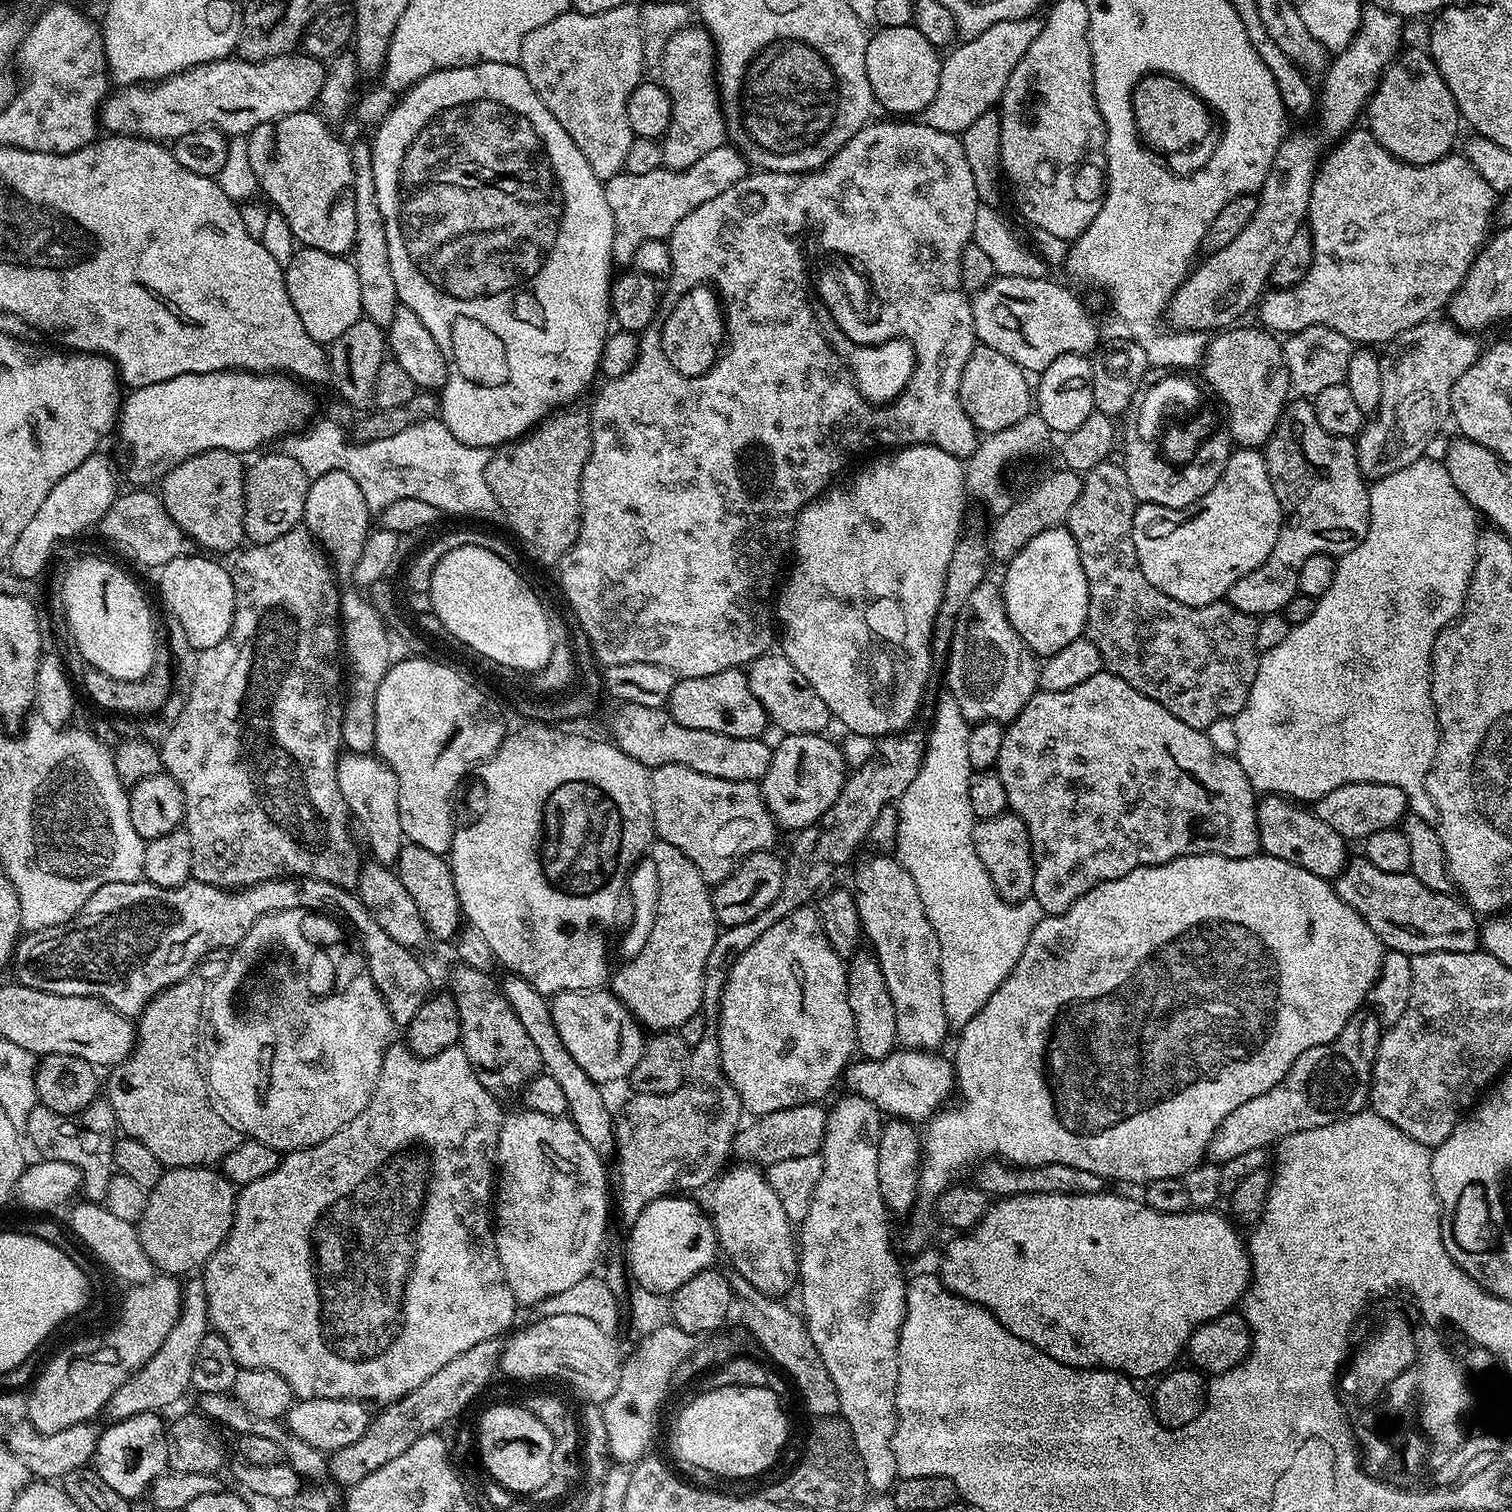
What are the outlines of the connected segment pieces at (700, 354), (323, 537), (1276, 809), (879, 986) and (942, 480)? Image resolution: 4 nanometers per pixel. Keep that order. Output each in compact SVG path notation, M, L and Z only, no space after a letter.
M700 285L681 293L677 300L670 314L661 323L662 352L668 364L683 376L703 376L719 359L726 336L719 295L711 287Z
M327 472L309 483L302 524L324 549L335 571L341 577L353 575L358 558L362 558L362 546L366 546L370 525L370 509L358 482L345 472Z
M1268 794L1257 803L1258 834L1263 855L1282 858L1282 862L1290 862L1294 866L1302 866L1302 870L1310 870L1310 874L1318 874L1318 878L1329 882L1336 877L1350 859L1349 845L1338 834L1318 818L1315 811L1308 812L1304 806L1297 806L1285 797Z
M861 950L851 957L847 969L848 997L850 998L850 1010L854 1014L856 1047L859 1055L866 1060L886 1058L897 1047L898 1041L894 1002L890 998L890 990L886 990L886 978L882 974L882 966L871 951Z
M915 444L909 448L902 448L893 451L891 454L884 454L881 460L876 460L872 464L872 468L864 468L849 484L844 484L841 488L832 486L825 491L824 495L813 500L811 504L806 505L799 516L796 517L796 527L794 529L794 552L796 548L796 565L792 568L792 573L788 576L788 581L779 589L778 595L774 600L774 616L778 621L778 632L784 635L784 648L782 647L782 655L790 662L794 662L794 666L798 670L798 674L802 674L802 678L806 678L806 682L810 682L810 686L814 686L818 698L822 698L822 702L826 702L829 712L832 713L832 719L838 725L849 728L856 736L872 736L871 738L883 738L885 736L894 736L903 734L913 727L912 719L916 716L916 711L920 708L920 698L924 694L924 686L928 682L928 674L932 670L934 657L932 655L932 630L936 627L936 615L940 613L940 604L944 600L944 583L946 582L946 570L950 566L950 558L956 549L956 542L962 535L960 529L960 519L964 516L964 498L966 499L966 491L964 486L964 465L961 457L946 454L946 450L935 448L929 444Z

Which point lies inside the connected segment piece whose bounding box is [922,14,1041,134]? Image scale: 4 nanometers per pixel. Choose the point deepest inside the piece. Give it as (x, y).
(973, 77)

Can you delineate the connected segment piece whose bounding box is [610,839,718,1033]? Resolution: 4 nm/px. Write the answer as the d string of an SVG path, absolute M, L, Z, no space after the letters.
M661 839L651 845L650 857L658 872L657 916L654 918L654 928L638 956L629 959L624 964L625 968L620 968L617 972L615 969L610 980L610 991L632 1011L645 1029L653 1033L671 1032L680 1029L687 1020L700 1012L700 1003L704 997L704 967L710 949L714 947L718 925L712 909L710 885L702 878L698 866L690 862L690 858L686 858L686 854L678 850L678 846L670 846L670 842Z

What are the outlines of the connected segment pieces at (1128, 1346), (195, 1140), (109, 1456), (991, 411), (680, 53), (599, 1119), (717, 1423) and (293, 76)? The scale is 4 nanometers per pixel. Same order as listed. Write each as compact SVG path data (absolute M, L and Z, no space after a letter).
M1105 1190L1098 1194L1030 1194L1029 1196L1005 1196L997 1199L989 1207L988 1213L977 1222L976 1227L967 1229L963 1234L957 1235L960 1236L957 1240L949 1242L948 1249L944 1252L944 1261L941 1262L940 1269L938 1269L938 1275L955 1296L961 1296L964 1300L969 1300L971 1304L982 1304L987 1312L994 1314L994 1318L1002 1327L1010 1330L1010 1334L1022 1338L1022 1342L1030 1342L1030 1346L1042 1350L1047 1356L1054 1358L1060 1364L1065 1364L1071 1368L1106 1368L1110 1372L1119 1372L1129 1378L1135 1378L1137 1381L1144 1380L1147 1376L1156 1378L1169 1371L1179 1361L1176 1359L1180 1355L1182 1357L1185 1355L1188 1339L1196 1330L1201 1328L1206 1322L1216 1320L1218 1317L1223 1316L1224 1313L1233 1311L1243 1301L1244 1294L1248 1291L1248 1285L1252 1283L1252 1258L1248 1254L1245 1237L1243 1235L1240 1237L1236 1233L1237 1225L1235 1223L1232 1225L1220 1213L1220 1210L1189 1210L1179 1212L1178 1214L1158 1214L1158 1210L1150 1210L1147 1204L1141 1202L1139 1199L1136 1199L1136 1201L1131 1200L1128 1196L1111 1196L1110 1192Z
M200 974L182 978L174 986L158 993L138 1017L138 1035L132 1053L106 1076L106 1098L114 1110L119 1131L142 1142L165 1169L202 1168L219 1165L238 1146L242 1134L216 1107L209 1091L202 1064L196 1061L196 1035L200 1016L206 1012L206 991Z
M154 1412L134 1414L125 1420L109 1423L109 1428L100 1432L91 1463L96 1469L98 1478L102 1478L106 1486L111 1486L117 1494L122 1494L122 1498L129 1502L136 1502L143 1492L145 1495L151 1489L158 1477L169 1471L170 1432L160 1419L161 1417Z
M977 343L962 370L960 383L960 401L977 433L1005 430L1033 411L1034 392L1030 384L1028 388L1027 379L1024 369L1010 362L1006 354L998 354L998 350L990 350L990 346Z
M702 26L683 28L670 42L662 54L658 65L659 83L668 91L672 103L672 121L662 137L664 149L663 167L673 168L675 172L683 168L694 166L702 154L710 154L710 150L725 147L726 129L724 126L724 110L720 107L720 89L718 87L718 73L716 71L716 48L712 45L712 36Z
M508 974L505 977L505 980L499 981L499 985L504 991L506 1002L510 1002L514 1014L518 1014L518 1022L522 1022L522 1026L526 1026L526 1034L530 1034L534 1046L538 1046L543 1071L554 1077L559 1088L565 1092L568 1116L578 1130L578 1134L582 1134L582 1138L586 1138L586 1143L592 1147L594 1154L598 1154L602 1158L615 1157L614 1112L608 1109L608 1104L604 1101L603 1094L600 1093L603 1092L601 1085L592 1080L590 1074L586 1074L586 1070L582 1070L582 1066L578 1066L578 1062L574 1062L574 1058L570 1058L570 1050L566 1050L566 1046L562 1046L562 1038L558 1038L558 1030L554 1026L549 997L545 996L543 992L534 990L534 986L530 986L530 982L526 982L526 978L515 974Z
M722 1386L718 1390L704 1390L701 1391L701 1396L696 1396L684 1409L680 1412L680 1417L676 1420L676 1448L680 1451L680 1456L683 1463L700 1466L705 1470L713 1471L721 1478L756 1478L759 1472L764 1472L768 1467L773 1465L781 1457L781 1452L789 1443L788 1439L788 1416L784 1413L781 1397L774 1395L770 1390L766 1390L762 1386Z
M285 54L269 60L246 60L229 58L199 64L193 68L166 76L163 80L147 86L124 86L113 91L105 99L99 114L109 133L122 136L139 136L141 140L174 142L182 134L190 134L199 128L216 128L229 138L240 138L271 120L283 116L309 111L319 98L324 80L325 65L312 56L305 54Z

